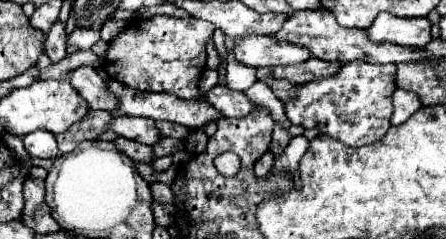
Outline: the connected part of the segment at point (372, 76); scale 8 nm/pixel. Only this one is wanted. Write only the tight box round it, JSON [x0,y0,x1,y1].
[284,59,396,147]

